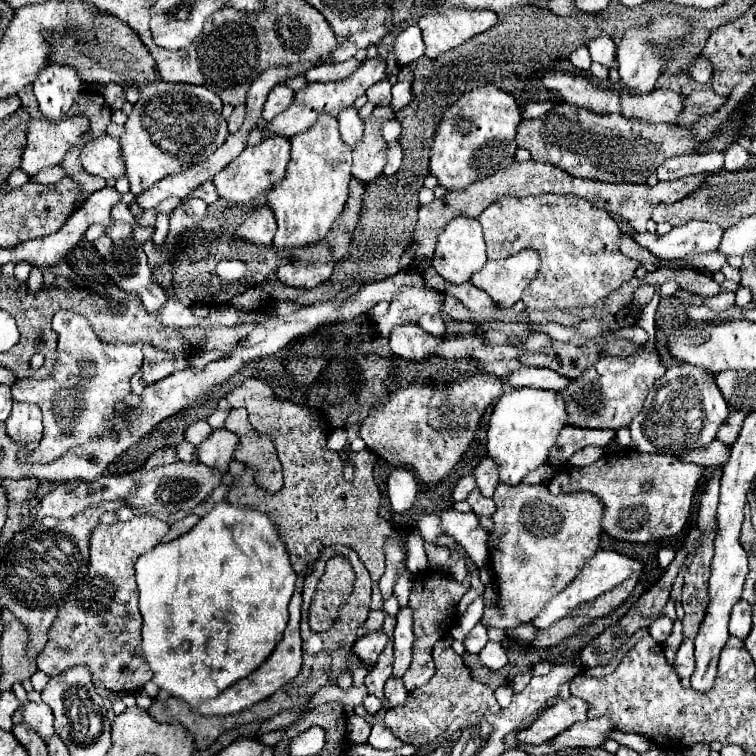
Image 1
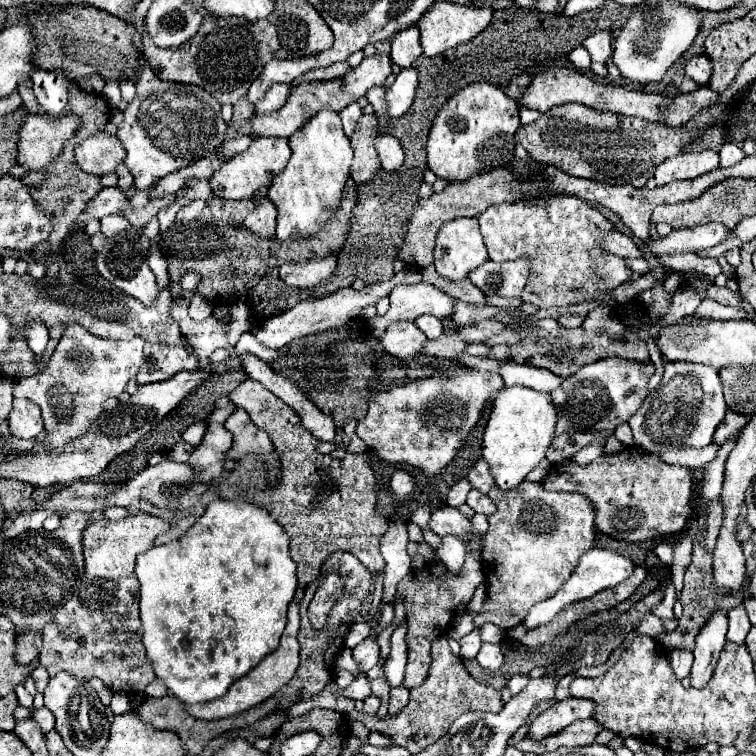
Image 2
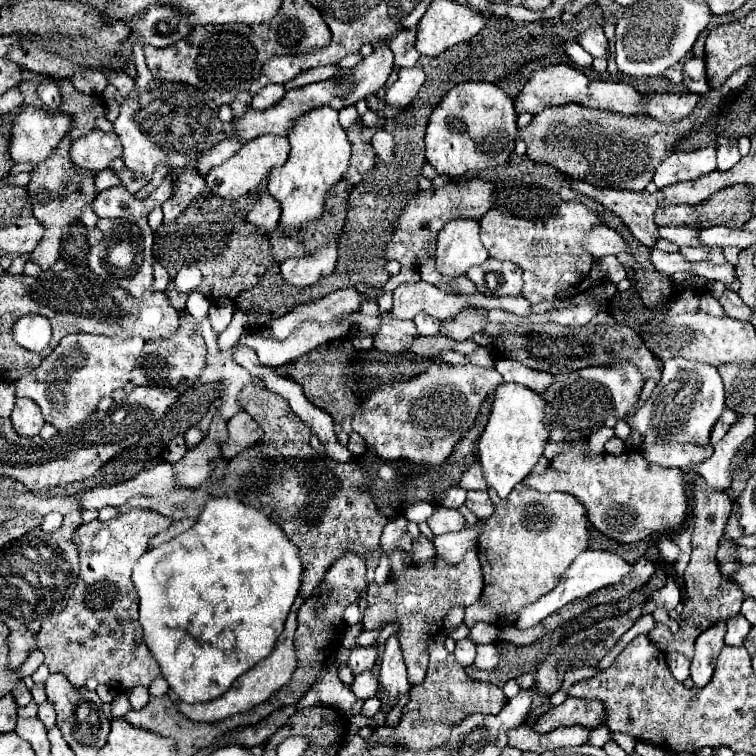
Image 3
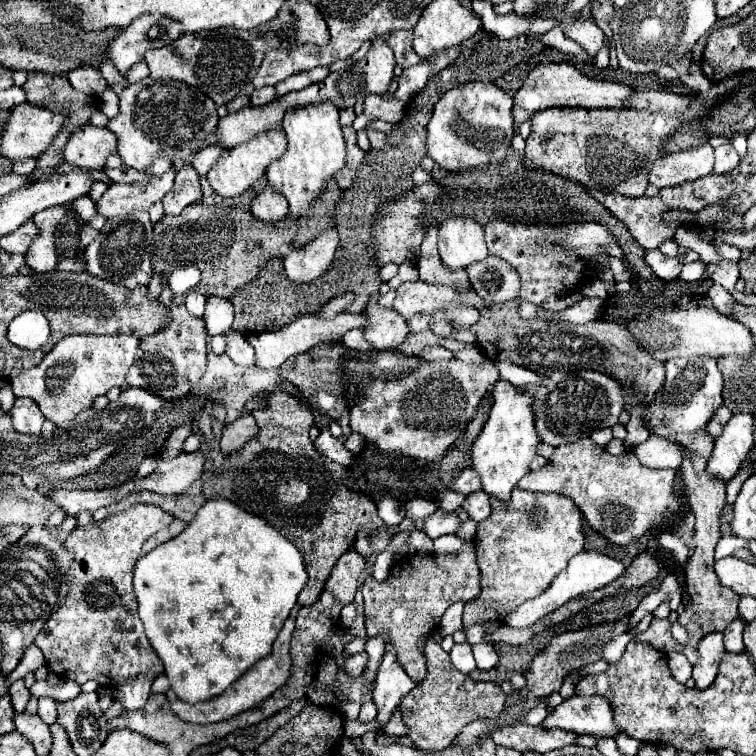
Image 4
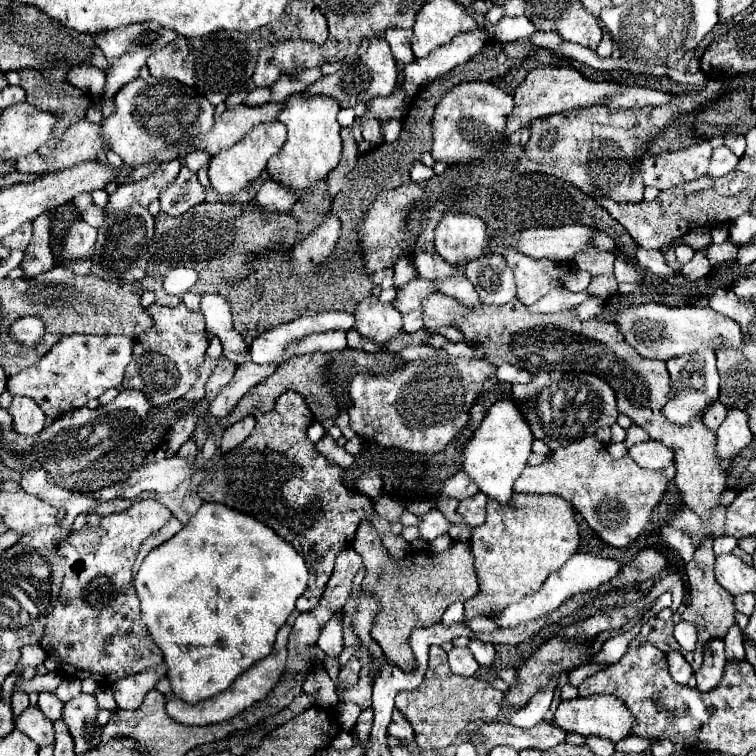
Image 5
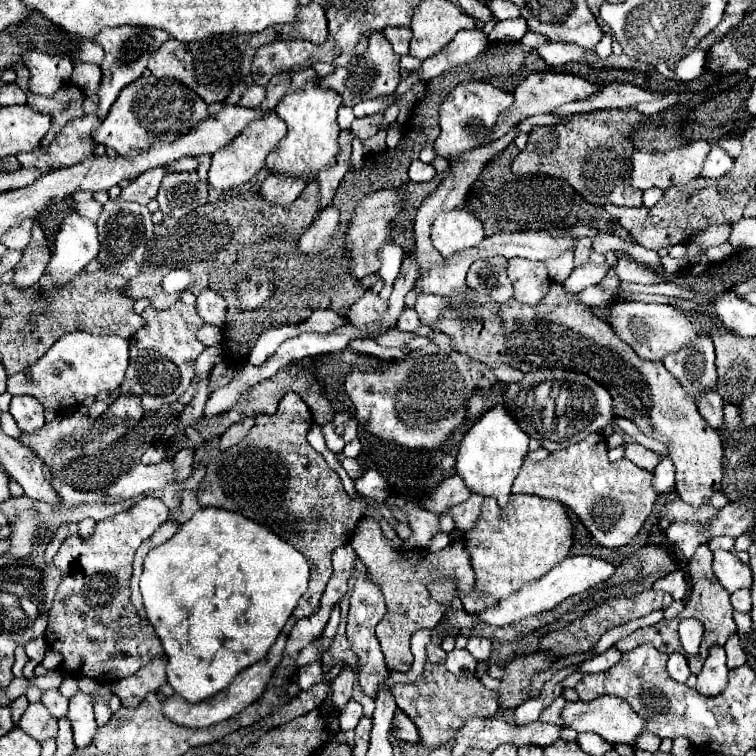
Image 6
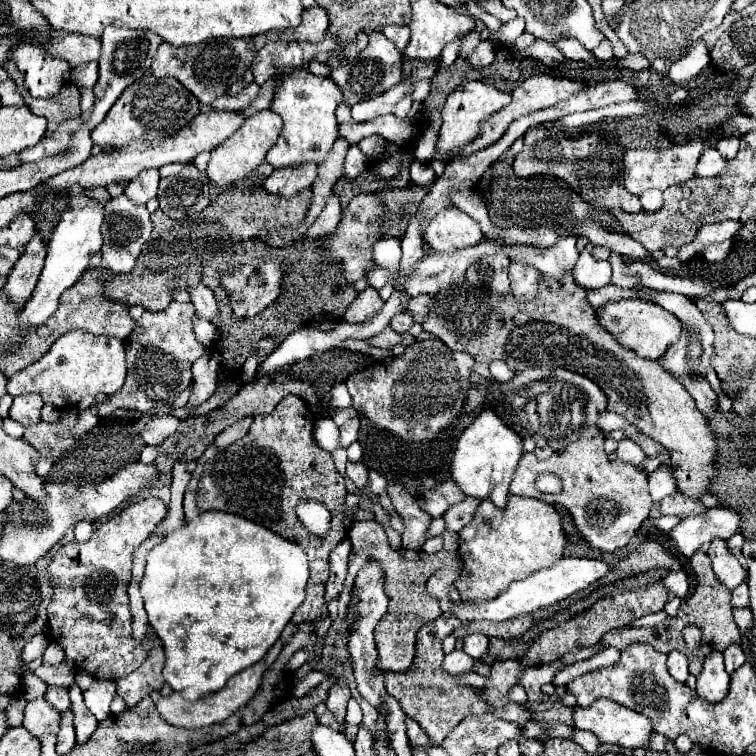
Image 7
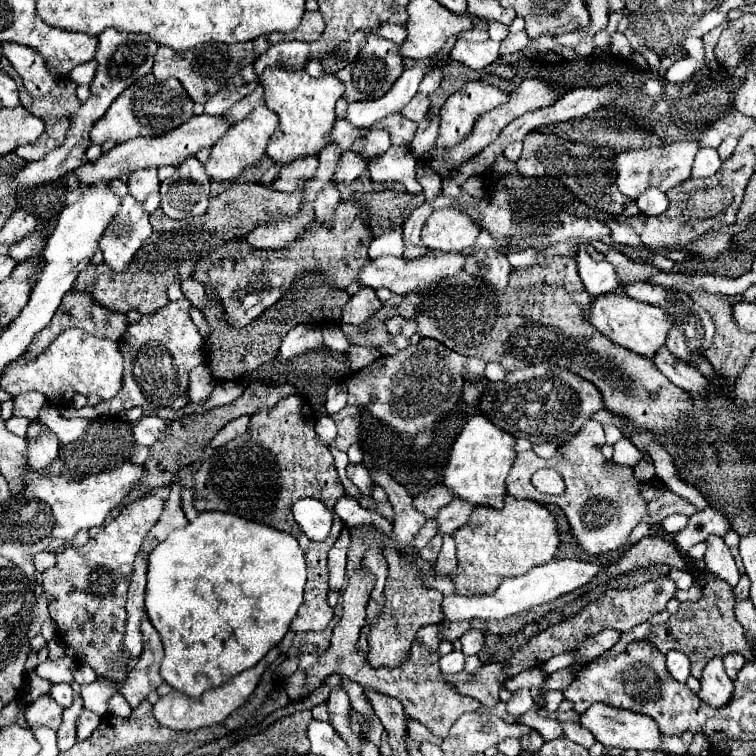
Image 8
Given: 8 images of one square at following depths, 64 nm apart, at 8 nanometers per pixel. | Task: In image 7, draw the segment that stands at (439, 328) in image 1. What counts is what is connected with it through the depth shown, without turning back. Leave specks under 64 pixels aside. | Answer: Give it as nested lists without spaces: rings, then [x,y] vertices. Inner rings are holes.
[[[400,312],[400,314],[396,314],[396,316],[392,318],[390,328],[392,328],[394,332],[398,332],[398,334],[404,334],[412,324],[414,324],[412,316],[408,316],[408,312]]]

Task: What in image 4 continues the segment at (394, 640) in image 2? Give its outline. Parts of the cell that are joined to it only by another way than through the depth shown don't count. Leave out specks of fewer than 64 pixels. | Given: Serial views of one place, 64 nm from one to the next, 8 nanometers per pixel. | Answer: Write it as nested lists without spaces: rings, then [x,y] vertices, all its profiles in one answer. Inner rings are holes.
[[[392,644],[386,646],[386,654],[380,662],[380,668],[376,672],[376,682],[374,682],[374,690],[372,690],[372,702],[378,708],[378,728],[376,734],[382,734],[384,724],[390,720],[394,708],[398,706],[400,698],[406,696],[418,682],[408,678],[408,674],[404,672],[404,668],[400,668],[394,648]]]

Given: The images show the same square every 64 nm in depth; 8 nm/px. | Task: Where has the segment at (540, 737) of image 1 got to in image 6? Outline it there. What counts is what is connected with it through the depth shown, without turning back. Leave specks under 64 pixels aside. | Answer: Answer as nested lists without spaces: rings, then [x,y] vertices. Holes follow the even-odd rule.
[[[600,696],[588,704],[580,700],[568,702],[562,712],[562,720],[564,720],[564,726],[574,728],[576,732],[594,732],[610,744],[628,744],[628,746],[634,746],[636,738],[644,732],[644,724],[646,724],[642,716],[638,716],[624,700],[616,696]]]

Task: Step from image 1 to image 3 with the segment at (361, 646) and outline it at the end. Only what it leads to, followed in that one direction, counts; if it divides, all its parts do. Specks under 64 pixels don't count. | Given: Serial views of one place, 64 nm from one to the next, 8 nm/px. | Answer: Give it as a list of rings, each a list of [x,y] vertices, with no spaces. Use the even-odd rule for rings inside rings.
[[[352,648],[348,658],[348,668],[352,670],[354,676],[358,676],[366,668],[370,668],[374,660],[376,660],[376,652],[372,648]]]

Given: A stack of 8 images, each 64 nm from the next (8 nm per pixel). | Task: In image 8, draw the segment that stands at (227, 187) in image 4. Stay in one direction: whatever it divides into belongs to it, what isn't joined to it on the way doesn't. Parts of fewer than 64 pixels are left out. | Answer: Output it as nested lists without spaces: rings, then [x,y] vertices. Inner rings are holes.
[[[256,106],[244,120],[236,122],[234,126],[228,128],[228,132],[212,146],[210,150],[210,158],[208,162],[204,164],[206,168],[206,174],[214,180],[234,180],[240,176],[240,172],[246,168],[246,166],[252,166],[252,164],[258,164],[258,160],[262,158],[262,154],[266,152],[266,146],[268,146],[268,140],[272,136],[272,132],[276,130],[276,124],[278,124],[278,116],[276,112],[272,112],[268,106]]]

